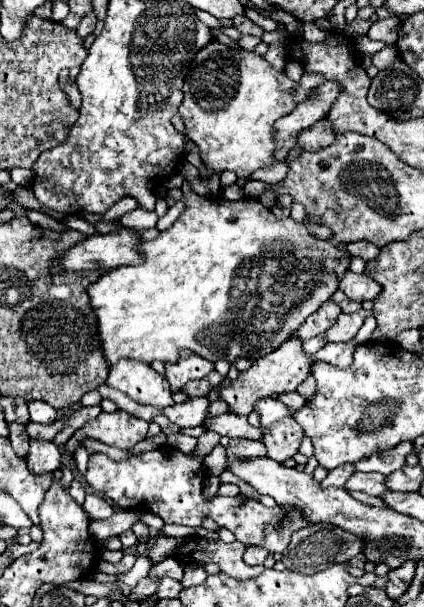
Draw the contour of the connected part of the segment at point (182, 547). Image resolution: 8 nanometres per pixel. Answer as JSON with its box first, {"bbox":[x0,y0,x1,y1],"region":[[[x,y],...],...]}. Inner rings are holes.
{"bbox":[147,536,265,580],"region":[[[159,536],[159,538],[155,540],[155,544],[151,546],[151,550],[149,550],[147,556],[149,556],[149,560],[151,560],[153,566],[159,564],[159,562],[163,562],[165,558],[173,556],[173,558],[177,558],[179,562],[185,562],[185,564],[187,564],[187,562],[197,562],[197,564],[215,562],[215,564],[221,568],[221,572],[229,574],[229,576],[235,578],[235,580],[251,580],[251,578],[257,578],[257,576],[265,570],[265,566],[247,566],[247,564],[243,562],[243,552],[245,552],[245,548],[243,548],[243,544],[239,544],[237,540],[231,542],[231,544],[225,544],[225,542],[221,542],[221,540],[209,540],[209,538],[187,540],[187,538]]]}

